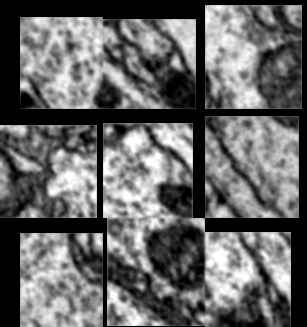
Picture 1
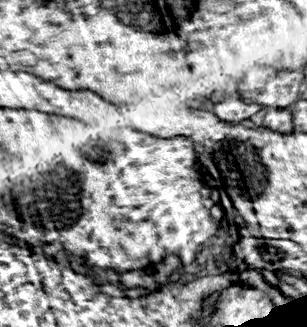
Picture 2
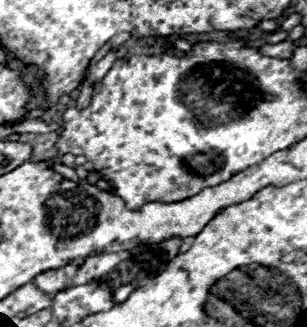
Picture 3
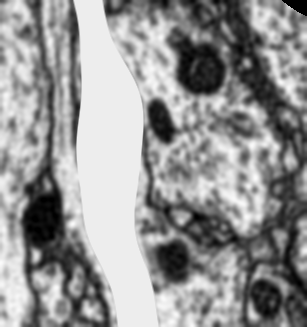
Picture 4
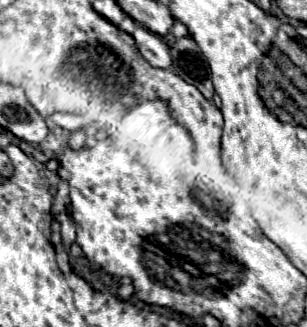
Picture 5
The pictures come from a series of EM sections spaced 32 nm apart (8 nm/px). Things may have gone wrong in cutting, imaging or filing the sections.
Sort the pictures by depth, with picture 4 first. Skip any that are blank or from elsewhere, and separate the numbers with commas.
4, 1, 3, 2, 5

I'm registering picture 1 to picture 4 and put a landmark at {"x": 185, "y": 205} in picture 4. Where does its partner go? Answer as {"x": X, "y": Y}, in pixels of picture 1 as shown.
{"x": 113, "y": 145}

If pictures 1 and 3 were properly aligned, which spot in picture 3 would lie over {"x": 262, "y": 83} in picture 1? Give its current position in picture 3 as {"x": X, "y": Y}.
{"x": 215, "y": 288}

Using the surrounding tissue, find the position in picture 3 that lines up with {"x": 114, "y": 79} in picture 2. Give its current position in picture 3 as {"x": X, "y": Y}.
{"x": 231, "y": 221}

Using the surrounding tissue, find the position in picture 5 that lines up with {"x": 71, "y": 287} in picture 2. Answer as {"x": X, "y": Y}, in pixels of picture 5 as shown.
{"x": 80, "y": 299}

